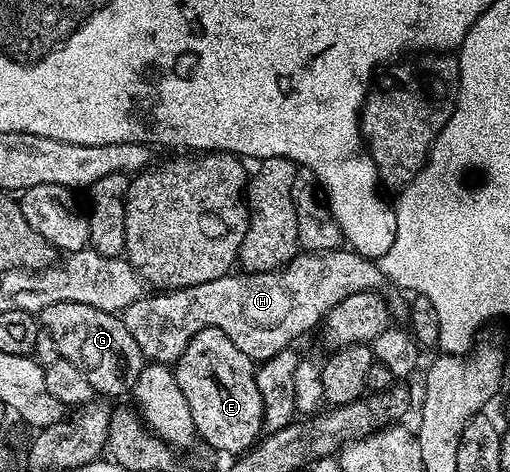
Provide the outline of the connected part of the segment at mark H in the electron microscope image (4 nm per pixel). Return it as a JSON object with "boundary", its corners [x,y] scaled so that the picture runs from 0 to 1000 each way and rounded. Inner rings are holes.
{"boundary":[[[690,528],[584,536],[569,557],[543,574],[471,581],[451,578],[425,593],[406,595],[404,602],[296,621],[304,625],[286,623],[247,650],[241,674],[249,706],[265,714],[265,731],[273,731],[278,754],[302,769],[339,773],[392,699],[420,693],[435,699],[484,756],[498,765],[518,765],[575,731],[588,710],[602,708],[620,684],[624,691],[637,665],[665,646],[665,638],[673,638],[673,629],[688,629],[688,621],[706,617],[739,617],[745,600],[751,600],[745,564]]]}

